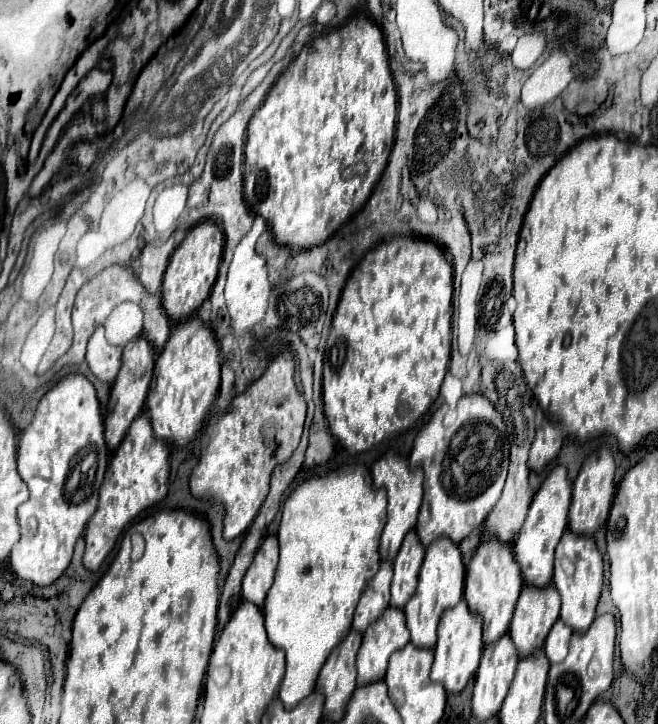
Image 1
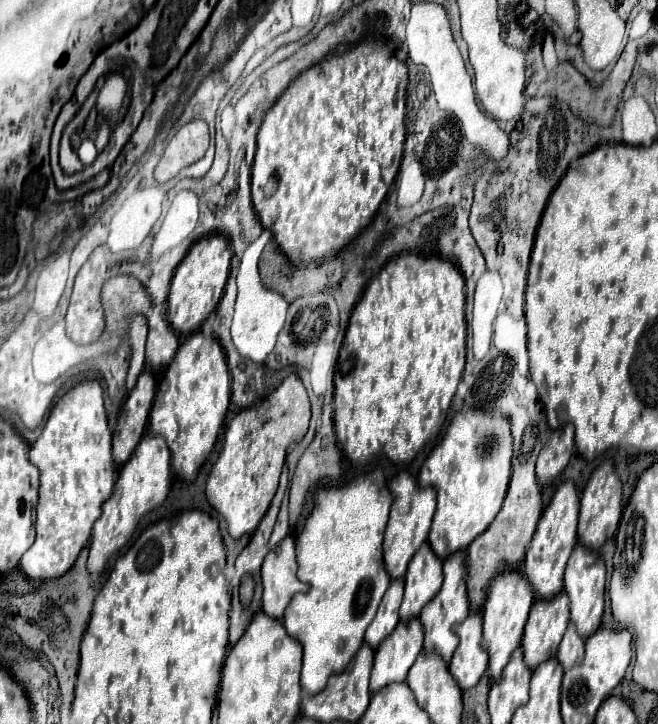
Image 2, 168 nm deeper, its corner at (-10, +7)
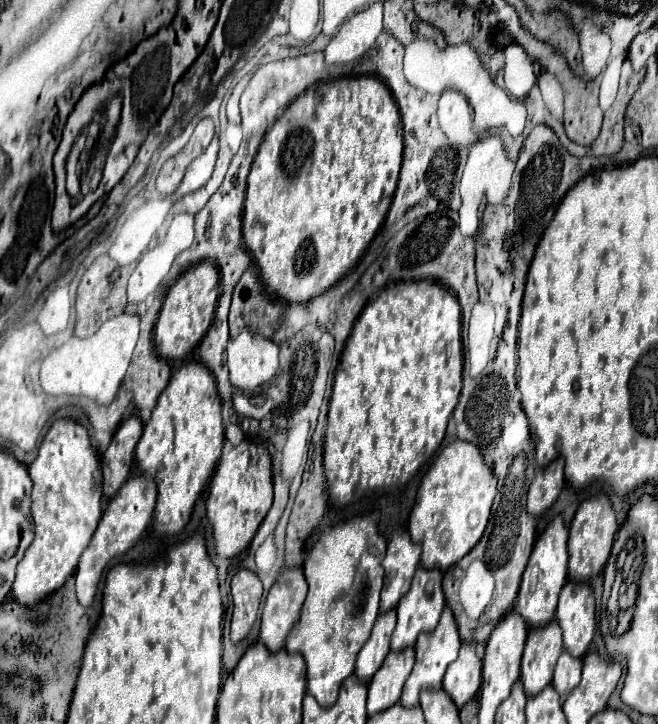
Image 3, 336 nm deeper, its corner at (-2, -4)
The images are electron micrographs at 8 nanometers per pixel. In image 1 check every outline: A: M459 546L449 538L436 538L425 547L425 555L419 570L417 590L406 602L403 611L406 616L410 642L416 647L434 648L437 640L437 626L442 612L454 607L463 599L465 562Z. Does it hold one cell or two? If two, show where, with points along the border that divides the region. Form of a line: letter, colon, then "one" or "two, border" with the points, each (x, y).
A: one

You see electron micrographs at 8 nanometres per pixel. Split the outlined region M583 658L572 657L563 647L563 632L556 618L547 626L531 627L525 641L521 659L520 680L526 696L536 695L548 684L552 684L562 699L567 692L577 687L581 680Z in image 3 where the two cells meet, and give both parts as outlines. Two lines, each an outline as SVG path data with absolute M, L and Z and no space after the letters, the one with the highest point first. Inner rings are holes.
M556 618L547 626L529 628L520 673L526 696L536 695L551 684L553 671L562 651L563 632Z
M565 650L558 657L551 684L555 687L561 699L580 683L582 664L583 658L572 657Z

